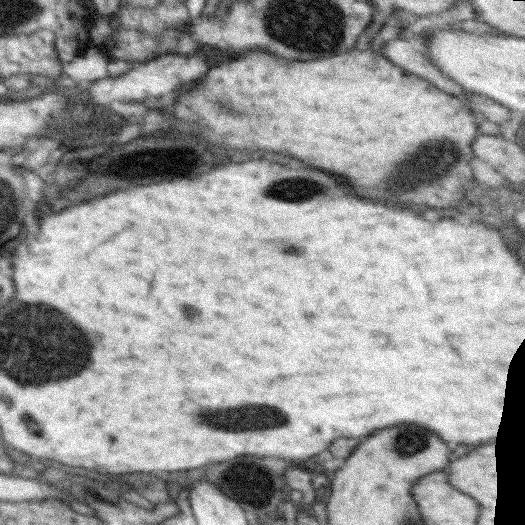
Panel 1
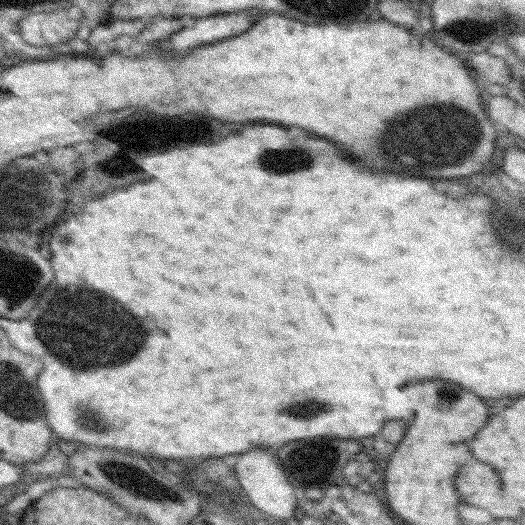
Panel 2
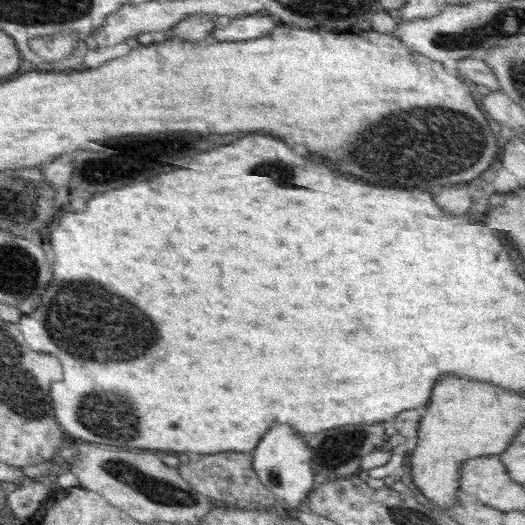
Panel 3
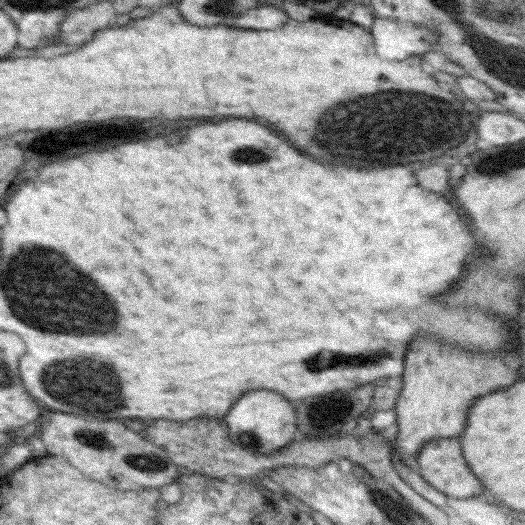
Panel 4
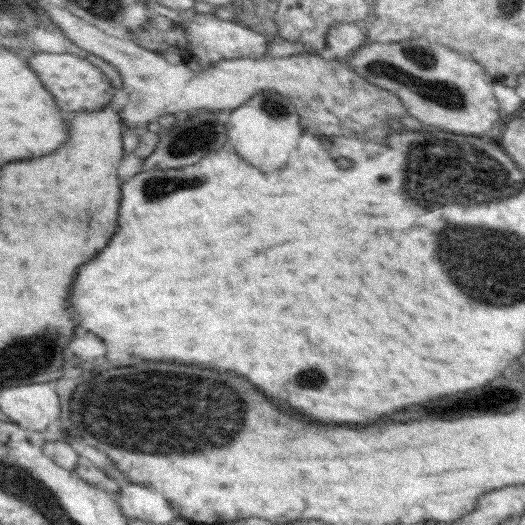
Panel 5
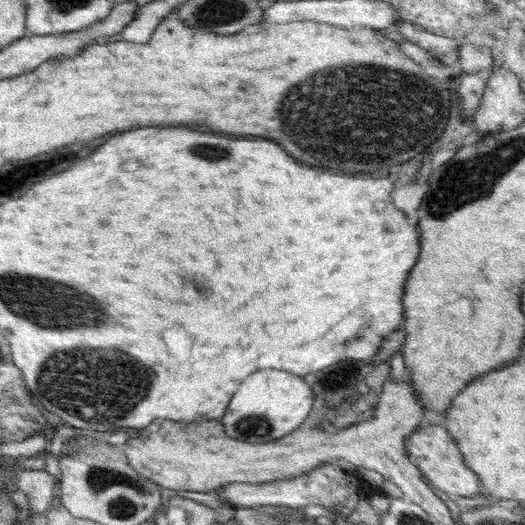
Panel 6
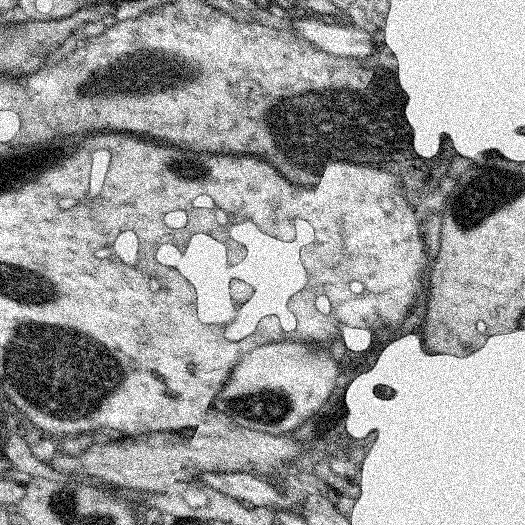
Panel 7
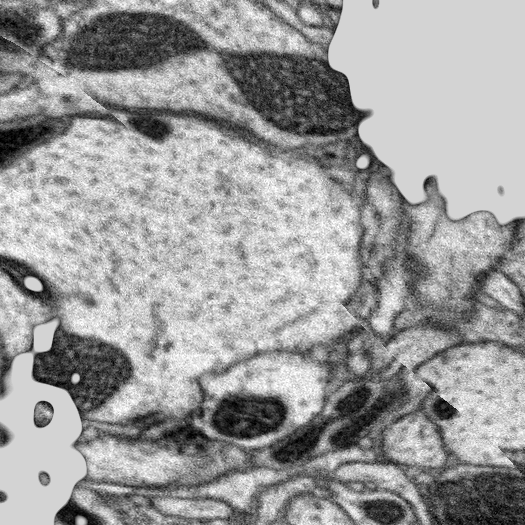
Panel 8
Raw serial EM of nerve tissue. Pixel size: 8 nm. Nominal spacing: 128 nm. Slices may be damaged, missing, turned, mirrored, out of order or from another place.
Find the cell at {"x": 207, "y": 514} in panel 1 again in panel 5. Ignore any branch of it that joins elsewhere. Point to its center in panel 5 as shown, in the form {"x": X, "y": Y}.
{"x": 262, "y": 133}

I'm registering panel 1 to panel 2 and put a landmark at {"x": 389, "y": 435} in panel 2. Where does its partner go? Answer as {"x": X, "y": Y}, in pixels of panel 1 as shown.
{"x": 336, "y": 451}

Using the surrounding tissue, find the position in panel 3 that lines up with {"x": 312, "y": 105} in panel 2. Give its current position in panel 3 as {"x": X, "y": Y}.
{"x": 319, "y": 113}

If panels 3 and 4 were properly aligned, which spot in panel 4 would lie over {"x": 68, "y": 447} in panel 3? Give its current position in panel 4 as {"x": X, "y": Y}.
{"x": 45, "y": 417}

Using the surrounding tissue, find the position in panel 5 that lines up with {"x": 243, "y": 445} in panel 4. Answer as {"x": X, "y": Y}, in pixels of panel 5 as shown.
{"x": 280, "y": 91}

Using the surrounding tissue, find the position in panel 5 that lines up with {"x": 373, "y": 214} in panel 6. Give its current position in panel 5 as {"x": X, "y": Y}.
{"x": 136, "y": 327}

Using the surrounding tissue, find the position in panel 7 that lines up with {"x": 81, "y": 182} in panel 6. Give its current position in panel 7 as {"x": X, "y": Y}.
{"x": 84, "y": 183}

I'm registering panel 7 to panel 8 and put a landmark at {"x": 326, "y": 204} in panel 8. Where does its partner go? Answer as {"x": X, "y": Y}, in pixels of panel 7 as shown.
{"x": 371, "y": 221}

